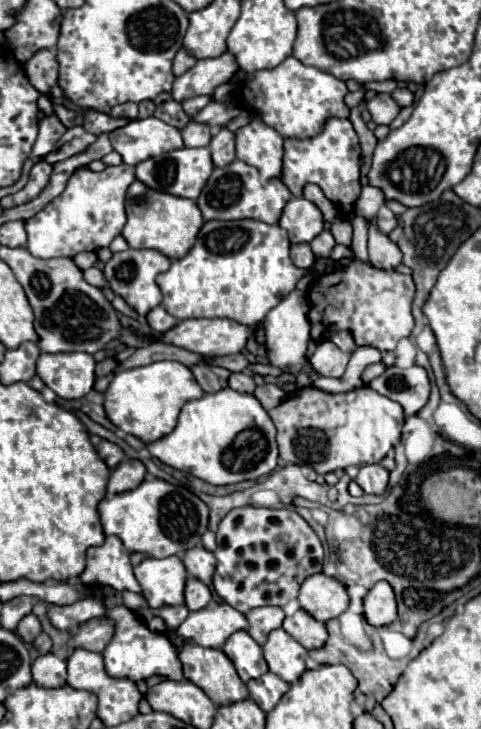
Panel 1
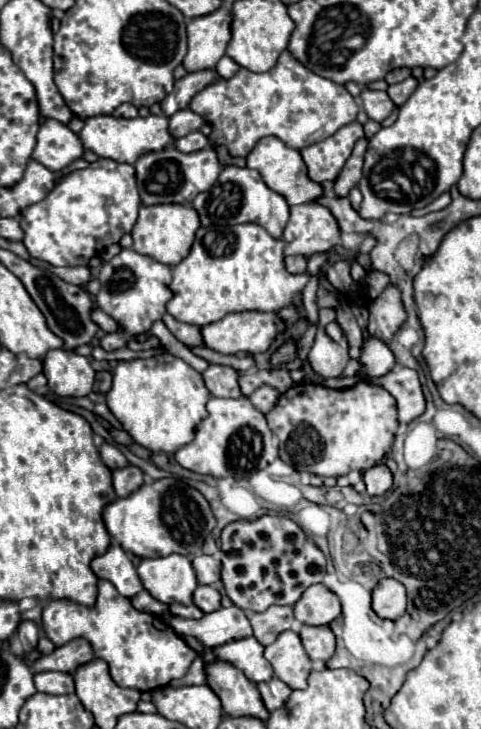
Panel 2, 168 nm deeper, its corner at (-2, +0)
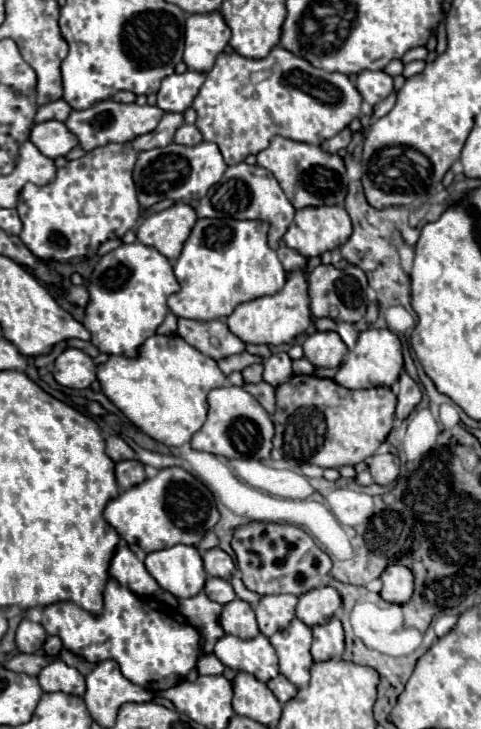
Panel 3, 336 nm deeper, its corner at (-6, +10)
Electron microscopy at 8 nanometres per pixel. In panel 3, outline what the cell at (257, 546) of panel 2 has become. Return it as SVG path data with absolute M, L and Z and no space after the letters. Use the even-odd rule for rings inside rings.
M248 522L234 532L232 548L242 572L242 582L252 592L264 594L294 594L302 596L312 588L322 586L322 578L330 572L332 562L316 542L298 526L272 524L272 522Z

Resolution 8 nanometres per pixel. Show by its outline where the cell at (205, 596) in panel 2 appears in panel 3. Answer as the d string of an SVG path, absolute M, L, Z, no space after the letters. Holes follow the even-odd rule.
M208 578L206 586L204 586L204 592L210 600L214 600L218 604L228 604L236 598L236 594L232 590L232 584L228 580L222 580L222 578Z

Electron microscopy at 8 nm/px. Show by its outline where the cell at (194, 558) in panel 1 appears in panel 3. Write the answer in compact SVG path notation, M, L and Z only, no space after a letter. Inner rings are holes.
M212 548L212 550L206 550L202 554L202 560L204 560L204 568L210 576L218 576L218 578L228 578L232 572L234 572L234 560L220 548Z

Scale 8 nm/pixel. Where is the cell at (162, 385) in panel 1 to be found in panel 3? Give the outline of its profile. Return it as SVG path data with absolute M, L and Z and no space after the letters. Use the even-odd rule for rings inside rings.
M150 336L142 348L138 358L122 358L122 356L110 356L104 364L98 366L98 380L102 386L102 392L106 398L130 420L134 422L142 432L146 432L150 438L158 440L160 444L168 448L180 448L192 440L192 434L198 432L206 420L208 404L206 396L210 390L220 388L226 384L226 376L218 368L216 360L210 360L202 352L198 352L194 346L186 344L182 336Z

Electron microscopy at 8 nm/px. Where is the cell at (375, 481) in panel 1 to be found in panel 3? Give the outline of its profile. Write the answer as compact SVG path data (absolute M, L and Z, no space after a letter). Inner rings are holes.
M390 452L374 454L368 460L368 466L370 466L370 474L372 474L374 482L382 484L382 486L392 484L400 472L400 460L398 460L398 456L394 456Z

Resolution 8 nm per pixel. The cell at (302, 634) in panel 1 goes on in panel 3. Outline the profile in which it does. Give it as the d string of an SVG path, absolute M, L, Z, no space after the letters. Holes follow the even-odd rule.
M338 618L328 620L322 626L314 626L314 642L312 642L312 656L316 662L340 658L344 652L344 630Z

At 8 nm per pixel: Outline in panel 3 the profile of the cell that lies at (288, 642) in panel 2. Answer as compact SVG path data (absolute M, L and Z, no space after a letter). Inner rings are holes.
M294 618L282 632L270 636L280 662L280 672L296 686L306 688L310 682L310 666L314 664L310 654L312 630L302 620Z

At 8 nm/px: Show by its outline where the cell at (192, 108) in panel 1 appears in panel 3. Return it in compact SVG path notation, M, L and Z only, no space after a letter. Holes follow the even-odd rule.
M274 46L270 54L260 60L244 58L236 52L222 52L216 58L214 68L206 74L206 80L196 100L192 102L192 108L196 110L196 128L202 132L204 140L216 142L224 156L224 162L232 166L242 162L250 154L256 156L258 152L262 152L274 136L320 144L342 132L354 118L358 118L362 114L360 104L362 96L346 74L324 72L320 68L314 68L310 62L294 56L292 52L286 52L282 46Z

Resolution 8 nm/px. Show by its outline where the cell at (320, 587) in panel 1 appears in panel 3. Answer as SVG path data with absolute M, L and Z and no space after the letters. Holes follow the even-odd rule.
M314 588L298 598L296 604L296 618L302 620L306 626L326 624L334 612L342 606L342 598L336 588Z

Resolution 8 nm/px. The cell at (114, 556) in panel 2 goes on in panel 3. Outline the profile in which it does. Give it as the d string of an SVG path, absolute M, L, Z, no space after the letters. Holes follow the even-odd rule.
M126 544L118 546L110 564L110 576L138 596L154 596L158 600L166 600L166 604L176 608L178 600L158 586L158 582L148 574L144 562L140 562Z

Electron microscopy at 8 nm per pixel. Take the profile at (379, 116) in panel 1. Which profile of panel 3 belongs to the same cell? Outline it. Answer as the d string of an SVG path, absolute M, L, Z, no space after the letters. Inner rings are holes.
M362 70L356 80L356 88L362 94L362 100L368 102L370 106L376 106L380 100L384 100L392 92L392 76L386 74L384 70L372 72L372 70Z

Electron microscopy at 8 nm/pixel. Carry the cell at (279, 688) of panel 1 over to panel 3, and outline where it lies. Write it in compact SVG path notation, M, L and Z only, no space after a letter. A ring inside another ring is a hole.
M282 674L276 676L274 680L268 682L268 688L272 690L272 694L278 698L280 704L286 704L288 700L292 700L296 696L296 686L292 682L288 682Z

